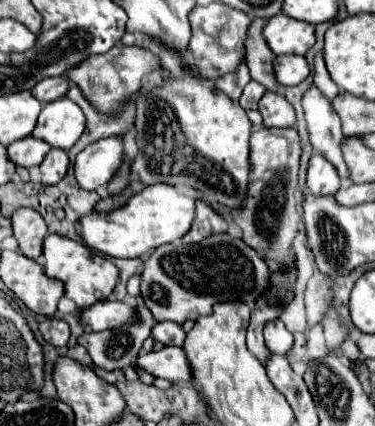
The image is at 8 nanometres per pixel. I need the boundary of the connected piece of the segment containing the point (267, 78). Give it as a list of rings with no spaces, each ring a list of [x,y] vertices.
[[[254,18],[248,30],[248,40],[246,40],[246,64],[250,68],[252,80],[260,82],[266,90],[270,92],[280,92],[280,84],[274,80],[274,68],[272,68],[272,52],[262,36],[262,20]]]

